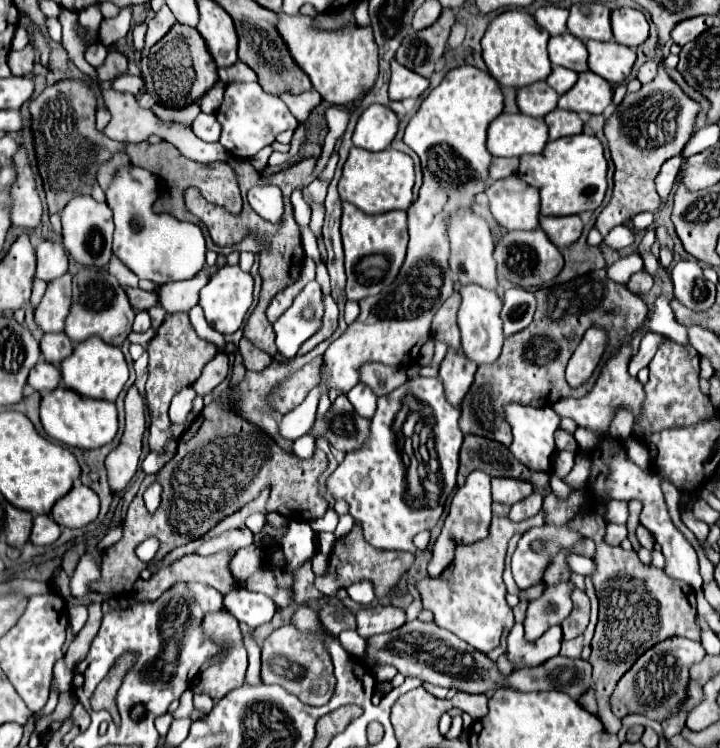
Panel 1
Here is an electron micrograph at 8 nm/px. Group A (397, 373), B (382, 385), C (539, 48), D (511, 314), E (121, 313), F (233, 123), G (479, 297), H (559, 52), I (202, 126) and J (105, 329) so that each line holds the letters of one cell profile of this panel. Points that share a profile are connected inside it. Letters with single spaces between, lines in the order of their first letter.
A B
C
D
E J
F
G
H
I

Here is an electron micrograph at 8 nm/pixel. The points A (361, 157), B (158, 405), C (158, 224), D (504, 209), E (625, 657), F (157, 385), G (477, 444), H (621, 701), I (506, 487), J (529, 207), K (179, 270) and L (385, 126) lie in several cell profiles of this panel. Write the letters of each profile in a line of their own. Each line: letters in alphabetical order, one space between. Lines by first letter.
A
B F
C K
D J
E
G
H
I
L

